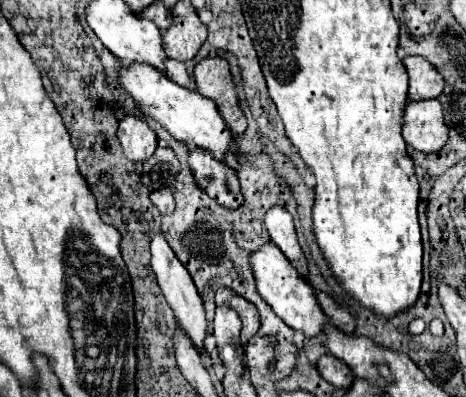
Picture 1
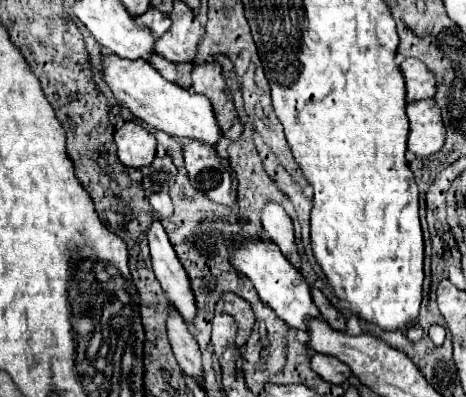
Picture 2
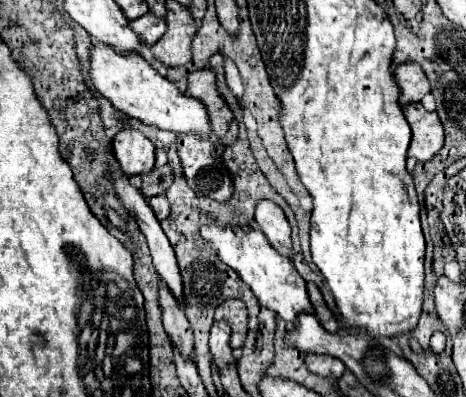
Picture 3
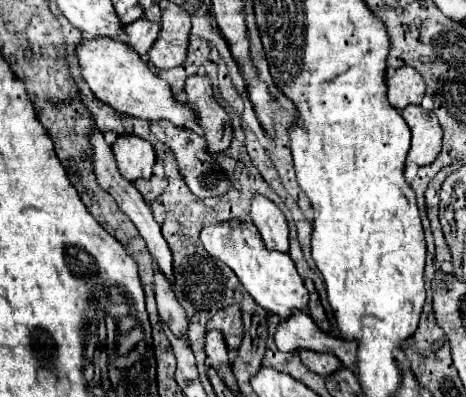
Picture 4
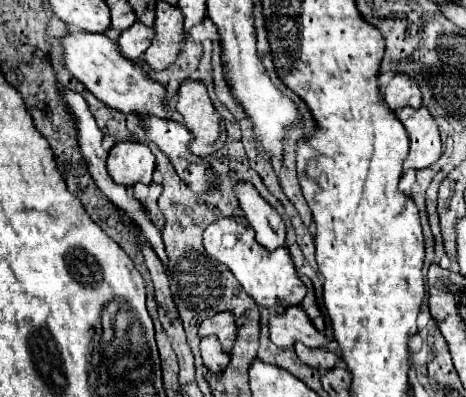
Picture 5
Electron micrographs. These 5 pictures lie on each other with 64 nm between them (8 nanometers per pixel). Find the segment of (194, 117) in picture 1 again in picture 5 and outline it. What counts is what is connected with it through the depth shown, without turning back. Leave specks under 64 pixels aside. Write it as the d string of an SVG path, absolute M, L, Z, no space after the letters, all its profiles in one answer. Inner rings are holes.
M70 32L62 40L64 46L64 64L66 68L106 106L120 112L134 112L140 116L160 116L172 118L166 110L166 88L152 80L136 62L128 60L114 40L106 34L90 34L90 32Z

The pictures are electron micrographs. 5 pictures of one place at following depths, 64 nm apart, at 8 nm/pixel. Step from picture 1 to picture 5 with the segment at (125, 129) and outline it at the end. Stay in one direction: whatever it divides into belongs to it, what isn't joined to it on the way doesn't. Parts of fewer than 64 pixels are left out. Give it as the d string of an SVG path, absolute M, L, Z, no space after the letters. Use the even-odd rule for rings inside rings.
M120 140L110 150L108 172L118 184L130 188L138 182L152 182L154 162L154 154L146 144L138 140Z

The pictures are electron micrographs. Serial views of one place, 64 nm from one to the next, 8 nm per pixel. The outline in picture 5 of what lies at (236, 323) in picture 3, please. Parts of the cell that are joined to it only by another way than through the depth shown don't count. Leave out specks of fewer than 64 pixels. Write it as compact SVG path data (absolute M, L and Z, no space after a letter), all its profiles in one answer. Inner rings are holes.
M220 312L200 324L200 336L204 338L208 334L216 334L222 342L224 352L232 350L232 344L236 342L236 332L238 332L238 328L236 328L234 316L230 312Z

